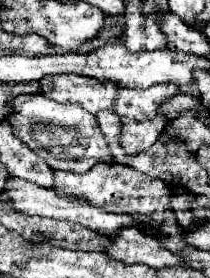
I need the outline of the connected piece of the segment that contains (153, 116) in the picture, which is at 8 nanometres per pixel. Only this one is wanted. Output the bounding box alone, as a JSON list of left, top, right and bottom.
[113,85,181,155]

